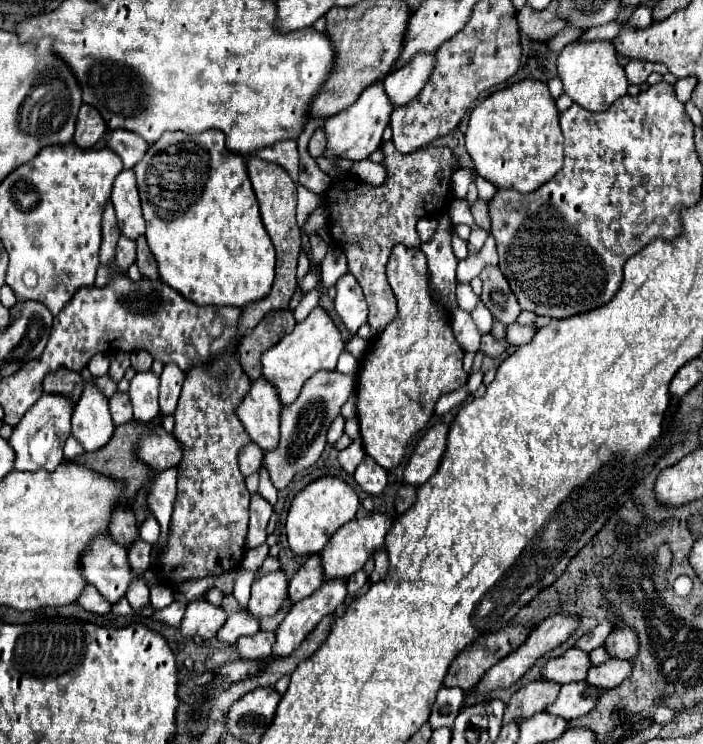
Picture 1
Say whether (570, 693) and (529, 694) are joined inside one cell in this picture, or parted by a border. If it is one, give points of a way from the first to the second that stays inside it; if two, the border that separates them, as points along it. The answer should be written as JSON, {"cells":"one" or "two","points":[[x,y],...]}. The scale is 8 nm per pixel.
{"cells":"two","points":[[545,711],[547,709],[547,706],[551,705],[557,699],[557,696],[559,695],[559,690],[561,689],[561,685]]}

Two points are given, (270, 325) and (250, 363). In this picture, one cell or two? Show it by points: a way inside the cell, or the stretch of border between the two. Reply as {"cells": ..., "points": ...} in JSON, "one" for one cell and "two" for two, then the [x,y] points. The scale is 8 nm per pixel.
{"cells":"one","points":[[255,343]]}

